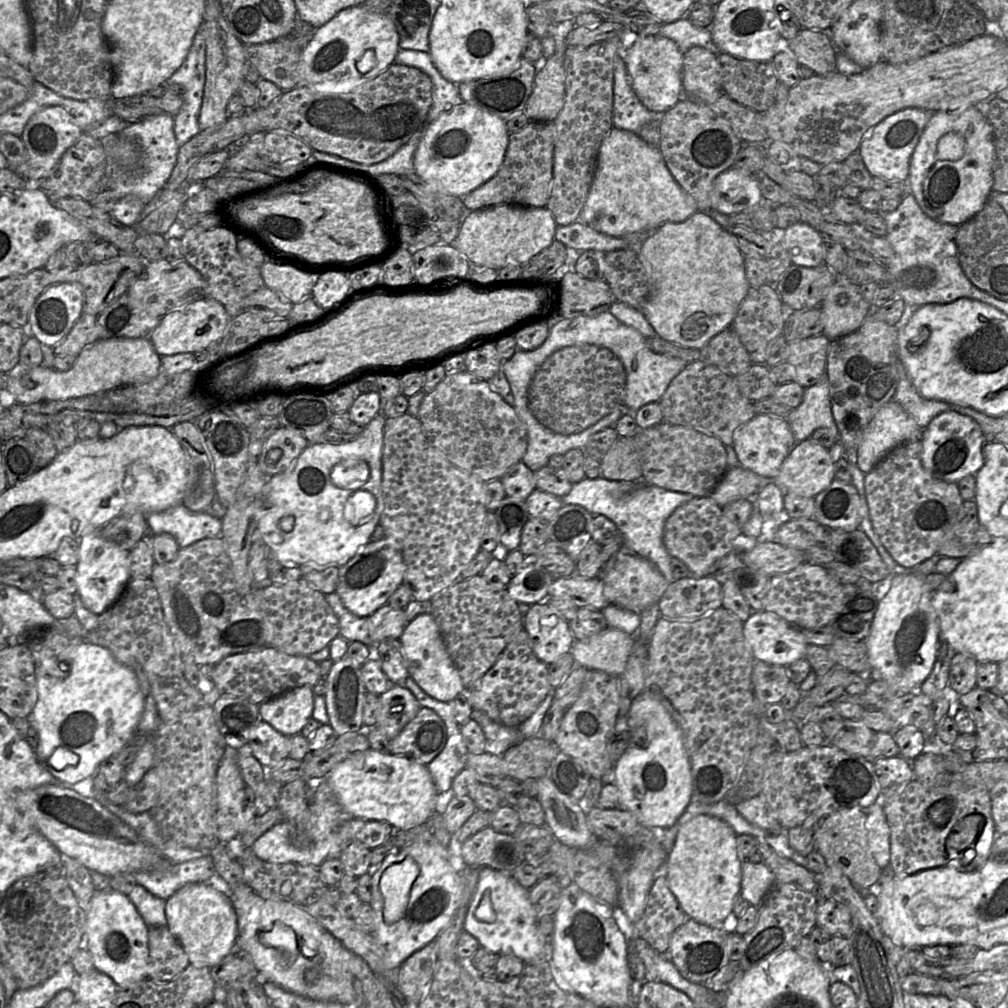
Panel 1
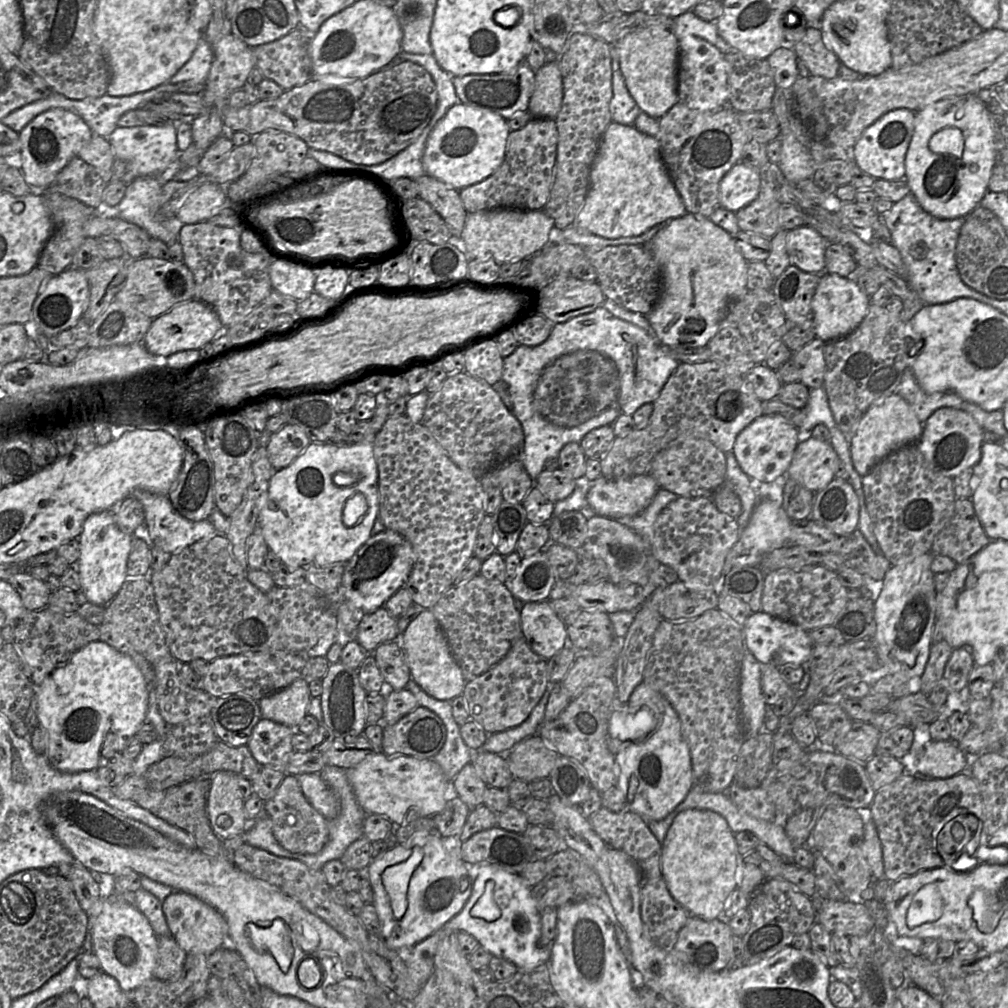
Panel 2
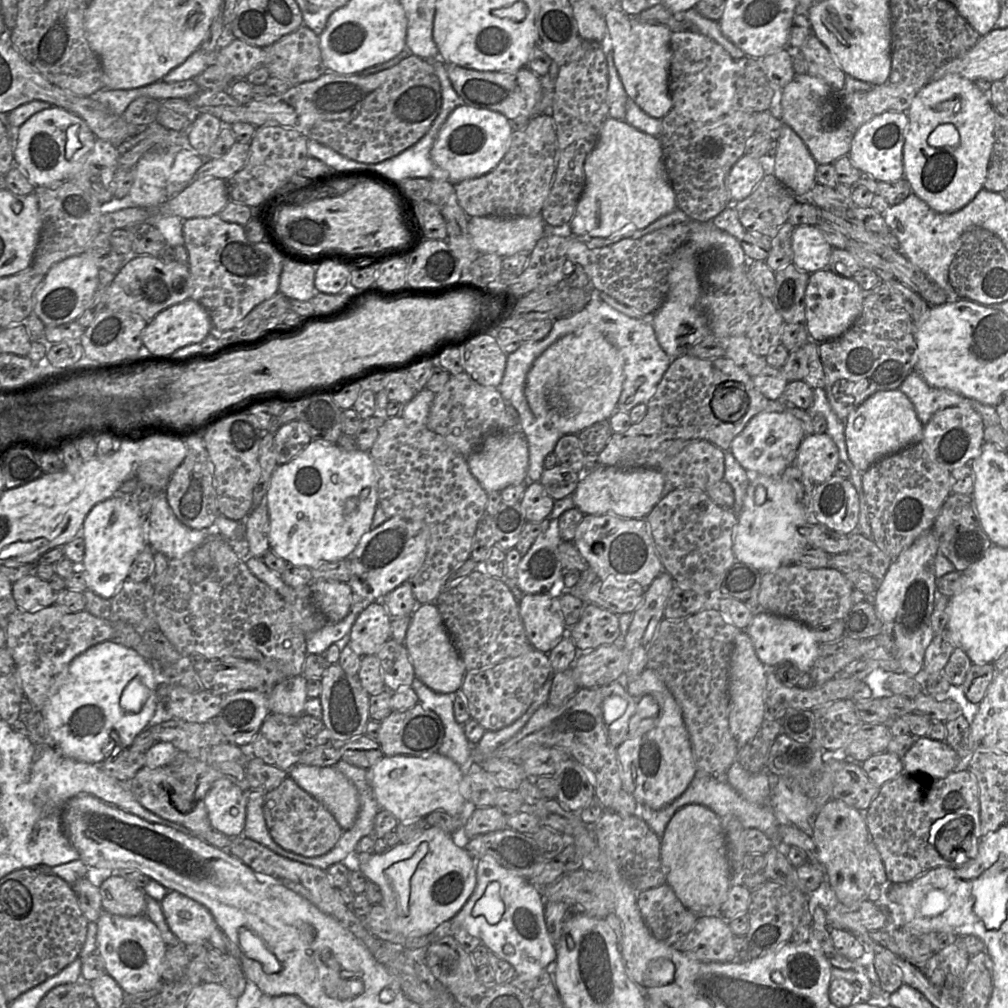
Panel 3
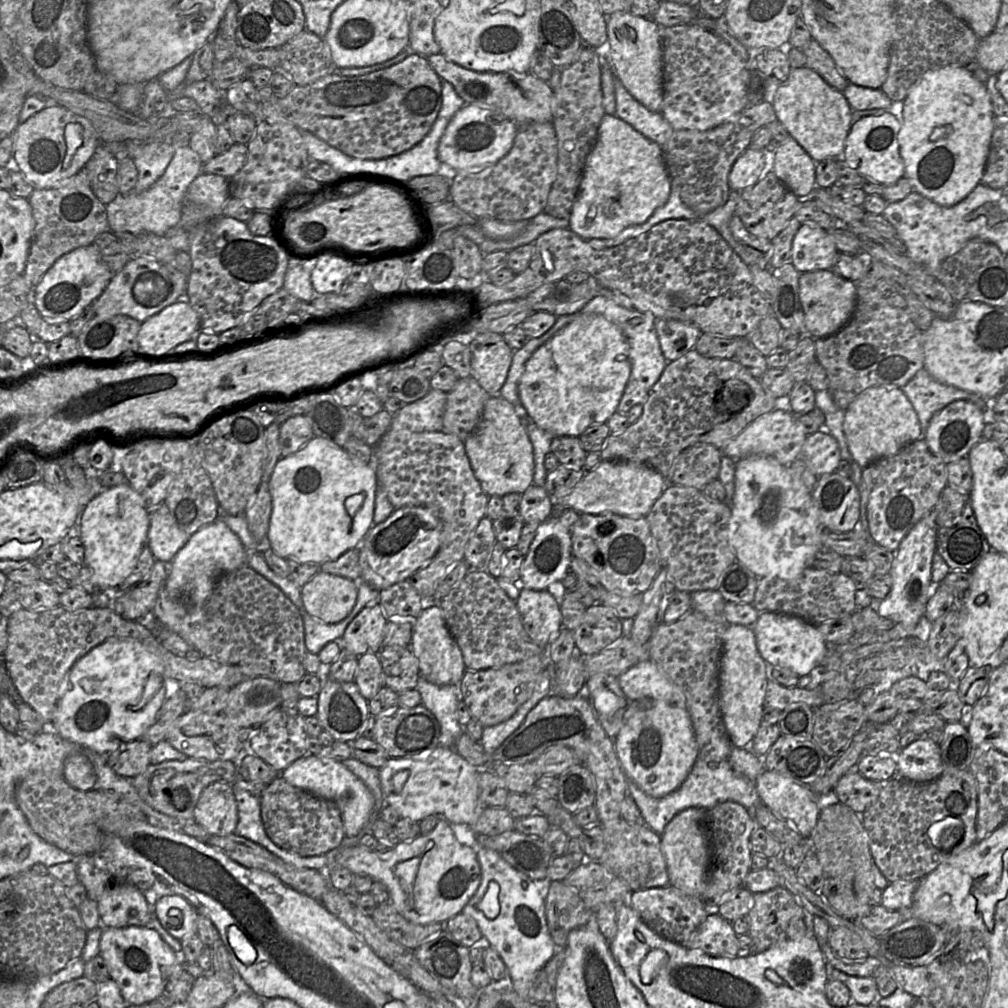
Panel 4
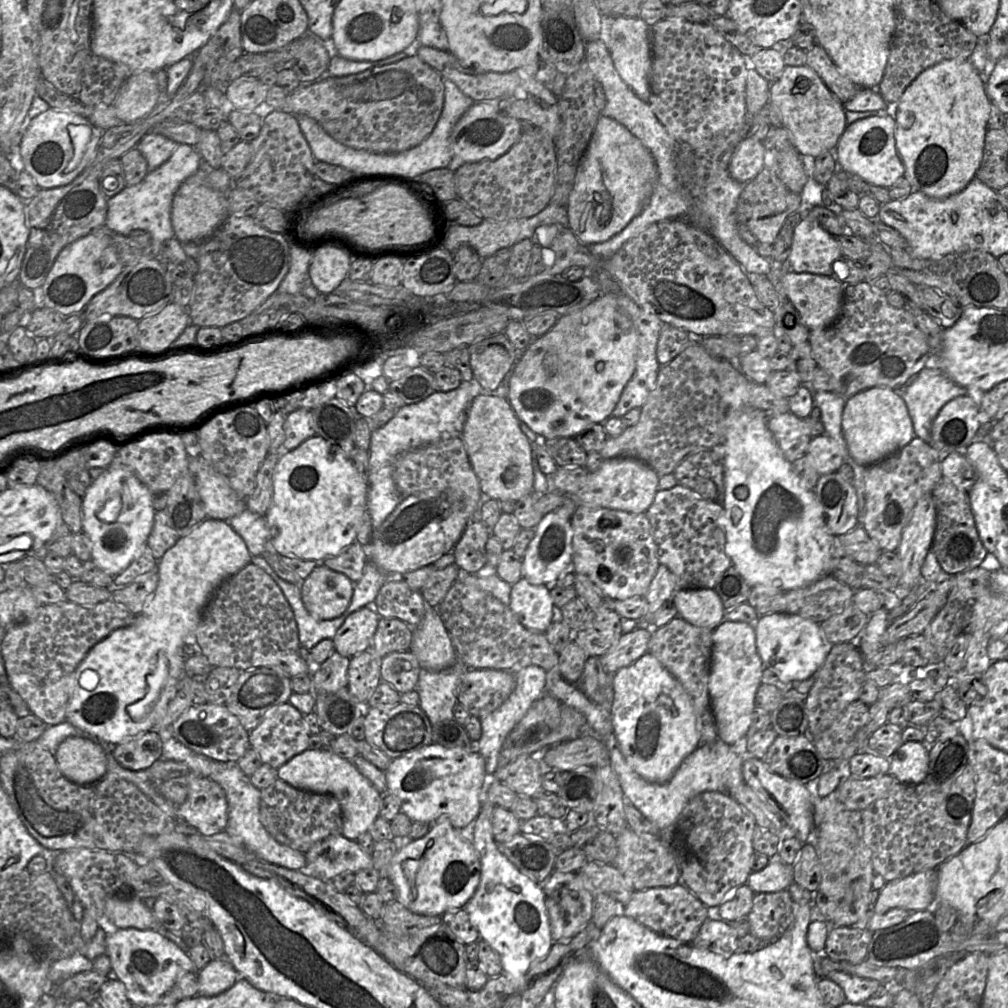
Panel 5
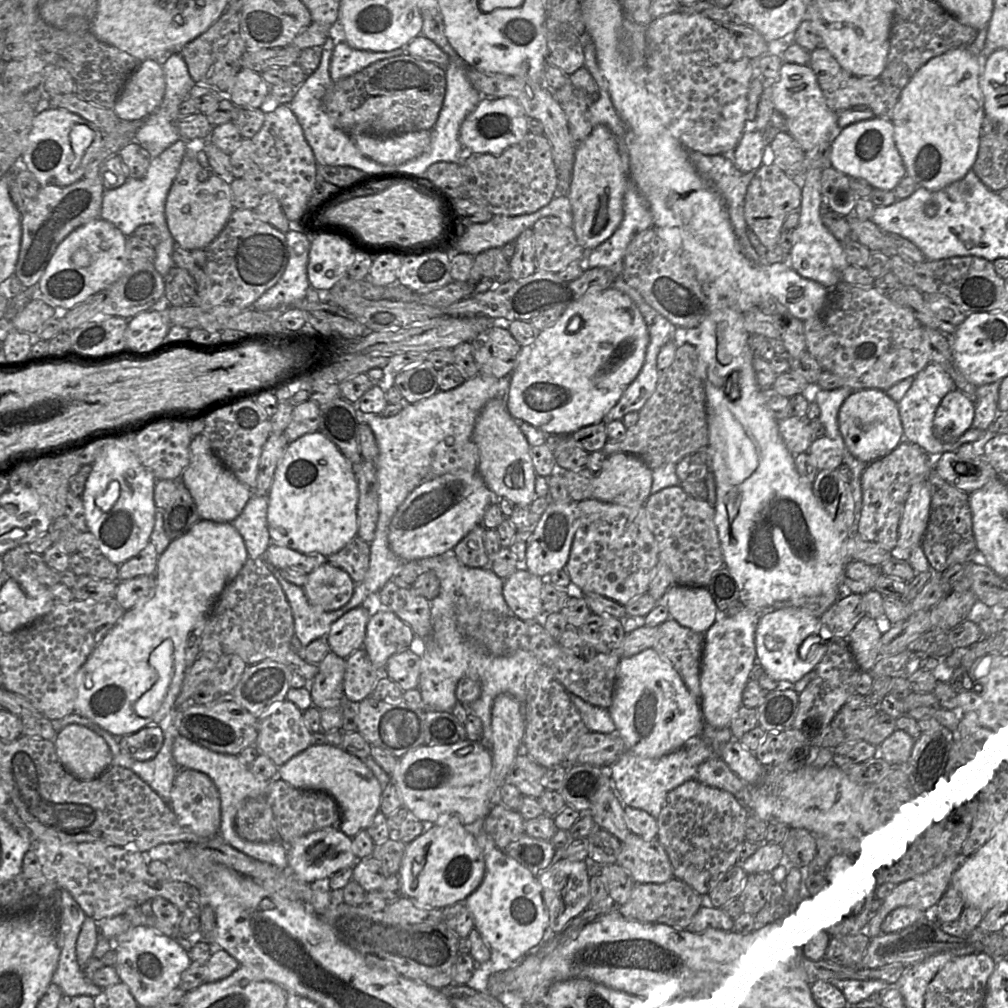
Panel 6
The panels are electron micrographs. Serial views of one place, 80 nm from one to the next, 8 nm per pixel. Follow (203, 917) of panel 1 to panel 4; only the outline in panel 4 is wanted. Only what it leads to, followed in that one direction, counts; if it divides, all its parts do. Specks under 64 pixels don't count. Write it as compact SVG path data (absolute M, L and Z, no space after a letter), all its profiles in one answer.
M179 895L159 898L153 912L166 931L176 939L197 933L197 911Z

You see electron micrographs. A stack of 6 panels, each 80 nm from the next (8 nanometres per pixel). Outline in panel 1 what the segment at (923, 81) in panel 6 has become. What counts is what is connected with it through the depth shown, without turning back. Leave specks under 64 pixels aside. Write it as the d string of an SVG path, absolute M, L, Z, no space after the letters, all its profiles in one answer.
M976 107L960 112L935 112L930 117L910 159L907 185L921 210L931 219L960 226L973 218L992 195L995 150L992 128Z

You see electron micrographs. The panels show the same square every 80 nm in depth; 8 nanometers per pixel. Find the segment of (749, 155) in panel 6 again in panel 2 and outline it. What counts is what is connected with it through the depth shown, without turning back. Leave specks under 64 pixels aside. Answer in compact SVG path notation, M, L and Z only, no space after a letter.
M738 162L720 181L720 207L736 213L757 198L759 189L759 168Z

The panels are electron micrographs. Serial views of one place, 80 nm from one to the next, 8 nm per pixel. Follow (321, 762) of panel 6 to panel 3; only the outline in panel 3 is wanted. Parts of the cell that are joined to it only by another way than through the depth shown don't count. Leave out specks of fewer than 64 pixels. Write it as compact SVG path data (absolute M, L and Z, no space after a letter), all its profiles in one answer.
M298 763L288 771L288 776L319 801L343 831L354 825L360 810L358 791L337 768Z

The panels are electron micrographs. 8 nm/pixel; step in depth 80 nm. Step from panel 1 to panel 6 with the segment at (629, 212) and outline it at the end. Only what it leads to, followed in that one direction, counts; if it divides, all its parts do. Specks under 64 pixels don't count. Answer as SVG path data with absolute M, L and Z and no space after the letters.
M595 125L590 135L576 145L568 192L573 214L572 229L585 250L592 250L605 242L619 227L624 214L623 202L628 178L617 138L607 126Z

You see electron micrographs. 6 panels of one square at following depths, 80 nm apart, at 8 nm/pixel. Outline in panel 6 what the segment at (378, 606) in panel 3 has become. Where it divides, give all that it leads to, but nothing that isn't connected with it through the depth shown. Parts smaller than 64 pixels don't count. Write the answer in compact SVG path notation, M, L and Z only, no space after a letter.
M358 606L336 620L326 636L330 651L346 659L354 651L363 648L370 617L365 607Z

